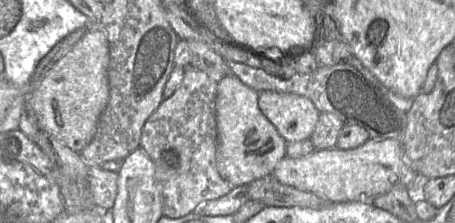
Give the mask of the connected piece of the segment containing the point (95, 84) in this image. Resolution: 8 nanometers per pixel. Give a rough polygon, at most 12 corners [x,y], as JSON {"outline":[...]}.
{"outline":[[93,26],[27,98],[73,151],[109,100],[108,36]]}

